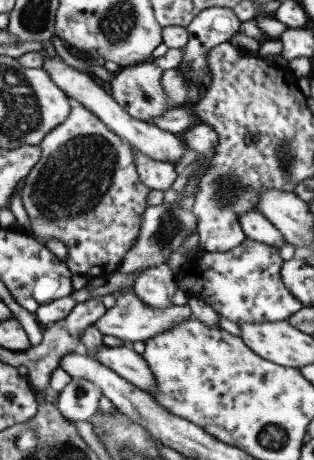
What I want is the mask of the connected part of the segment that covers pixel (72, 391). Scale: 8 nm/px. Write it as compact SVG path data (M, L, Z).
M70 377L58 394L59 413L66 420L85 422L97 414L103 396L96 383L78 377Z

